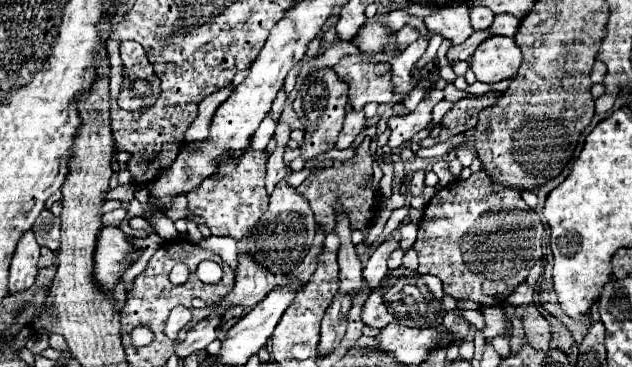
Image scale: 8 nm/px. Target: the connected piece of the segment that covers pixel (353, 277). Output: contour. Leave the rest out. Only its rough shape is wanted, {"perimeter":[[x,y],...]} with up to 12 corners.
{"perimeter":[[339,210],[339,294],[363,290],[361,260],[351,244],[347,216]]}

